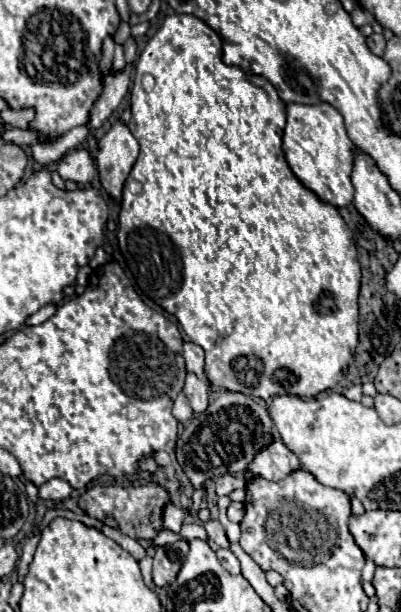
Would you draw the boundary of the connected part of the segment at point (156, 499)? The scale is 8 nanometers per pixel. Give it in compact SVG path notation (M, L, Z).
M140 485L140 487L88 487L80 495L80 507L96 519L104 519L112 515L120 531L134 539L152 539L158 531L162 531L162 511L168 503L168 493L158 485Z

